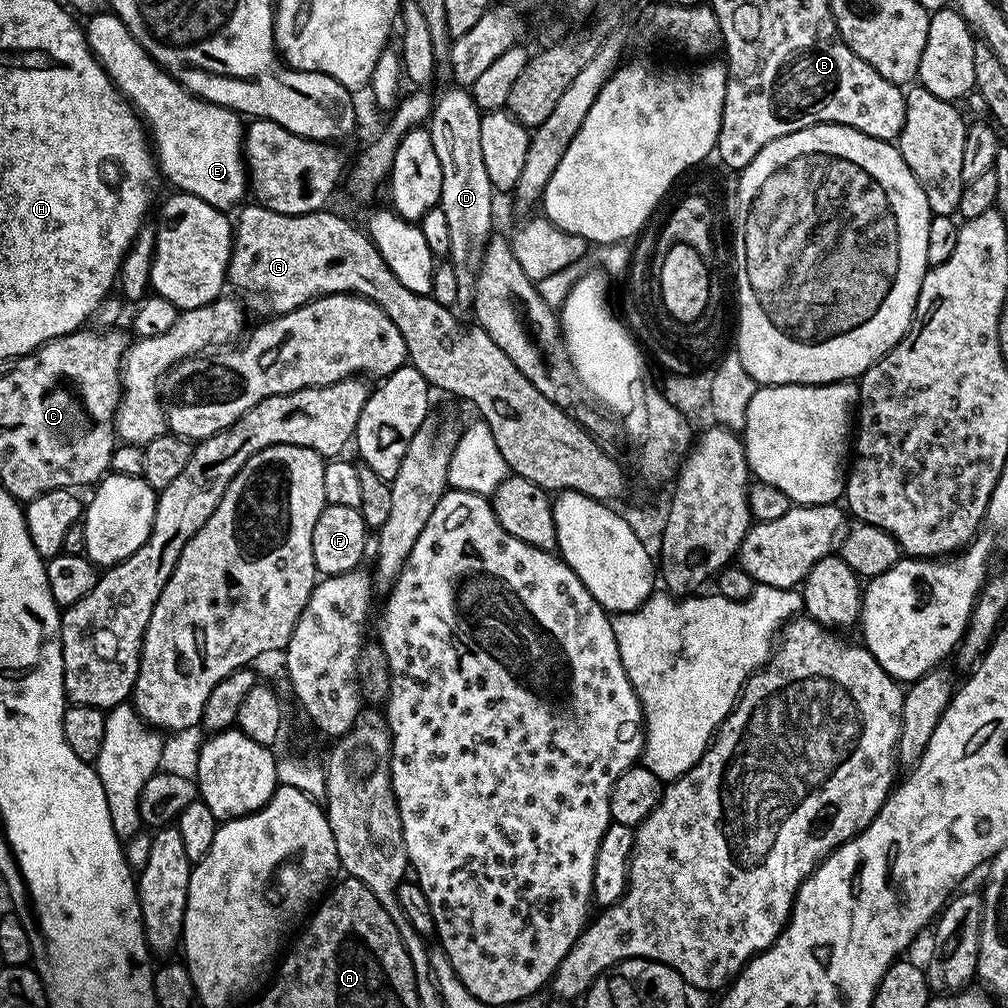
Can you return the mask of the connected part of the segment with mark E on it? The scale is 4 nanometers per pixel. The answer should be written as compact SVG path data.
M105 10L89 15L87 20L86 35L90 50L96 55L96 61L104 67L105 74L112 79L112 85L124 95L124 99L135 108L137 116L144 121L150 133L150 144L154 149L159 175L163 179L165 176L173 184L173 189L194 194L202 198L202 202L210 202L210 206L221 210L229 210L228 208L232 207L235 209L245 199L244 191L247 193L250 188L244 162L246 124L241 113L204 100L186 90L184 84L178 83L170 72L158 62L154 62L154 58L150 58L138 38L130 34L126 22L122 22L122 18L118 18L115 12Z

